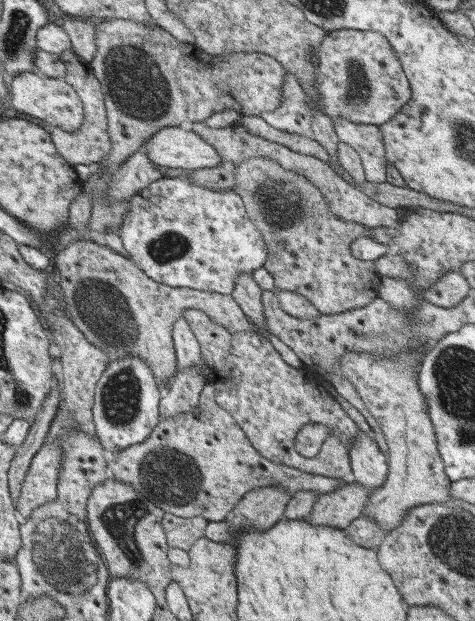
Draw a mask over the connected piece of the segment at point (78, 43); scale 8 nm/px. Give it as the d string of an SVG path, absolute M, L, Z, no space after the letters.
M70 17L59 20L63 31L69 36L71 51L86 63L91 62L96 52L97 25L109 20L107 17Z

